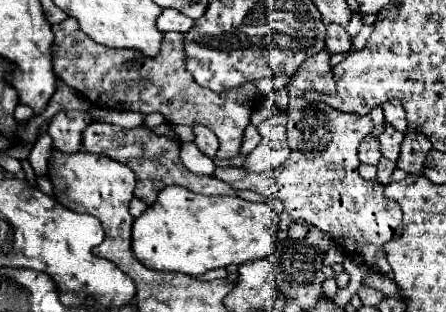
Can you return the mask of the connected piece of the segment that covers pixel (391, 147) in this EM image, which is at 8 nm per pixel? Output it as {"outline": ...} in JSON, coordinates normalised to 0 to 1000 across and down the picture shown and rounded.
{"outline":[[[874,401],[861,407],[861,426],[848,439],[848,458],[852,458],[852,484],[857,484],[857,503],[892,522],[892,503],[897,503],[897,465],[901,465],[901,426],[879,413]]]}

